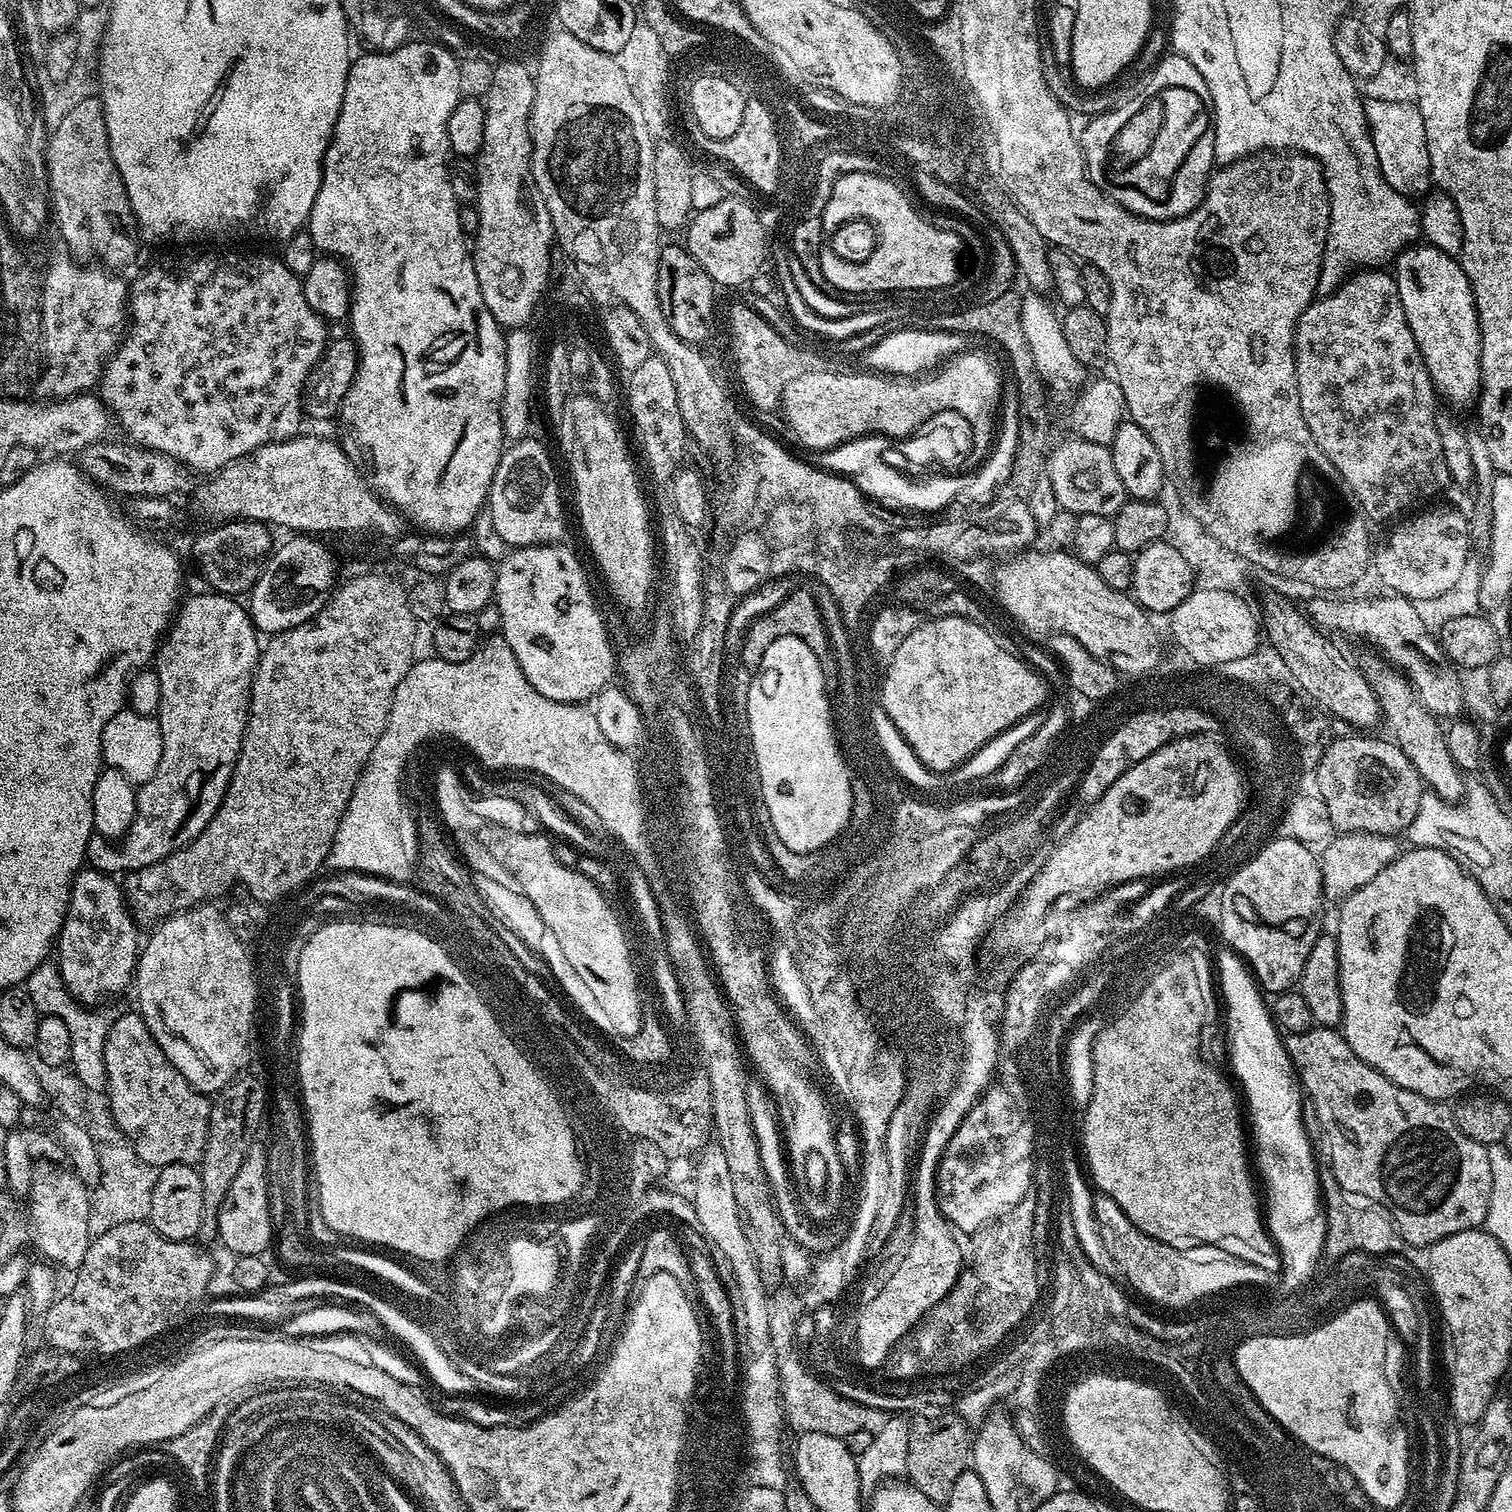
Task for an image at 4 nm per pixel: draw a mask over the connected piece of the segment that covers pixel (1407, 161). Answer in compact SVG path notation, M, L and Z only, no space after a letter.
M1365 99L1364 116L1374 142L1375 153L1378 155L1379 168L1390 186L1410 198L1416 197L1416 194L1425 195L1434 181L1429 148L1426 146L1425 124L1422 122L1419 105L1408 100Z

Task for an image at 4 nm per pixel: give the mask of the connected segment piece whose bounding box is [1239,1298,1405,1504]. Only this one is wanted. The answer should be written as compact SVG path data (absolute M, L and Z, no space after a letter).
M1369 1299L1356 1300L1349 1308L1342 1309L1333 1320L1325 1319L1322 1330L1316 1332L1316 1335L1295 1340L1252 1340L1251 1344L1245 1344L1244 1348L1240 1349L1240 1371L1244 1373L1242 1382L1252 1392L1257 1402L1272 1415L1293 1440L1299 1440L1311 1452L1317 1452L1320 1456L1330 1458L1335 1464L1341 1464L1344 1468L1348 1468L1350 1474L1354 1474L1354 1478L1360 1484L1360 1489L1366 1495L1371 1493L1380 1504L1396 1504L1396 1501L1400 1500L1400 1497L1404 1494L1405 1487L1405 1436L1404 1432L1401 1432L1400 1424L1397 1423L1396 1405L1393 1404L1392 1394L1389 1392L1390 1387L1393 1386L1393 1381L1388 1379L1387 1374L1384 1373L1384 1363L1388 1364L1390 1360L1390 1316L1375 1299Z

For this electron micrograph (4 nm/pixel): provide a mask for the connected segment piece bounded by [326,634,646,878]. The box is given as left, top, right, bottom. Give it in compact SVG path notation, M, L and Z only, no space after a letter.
M500 634L489 635L480 647L474 650L474 654L466 658L466 662L431 659L417 659L412 669L402 678L402 682L398 682L386 730L382 738L378 738L368 759L368 767L354 786L354 794L342 814L342 822L338 822L338 830L334 834L334 842L326 861L329 869L332 867L332 870L339 870L344 874L363 873L381 878L389 875L408 876L411 863L401 834L399 813L400 767L404 763L405 753L412 749L413 744L417 744L421 737L436 732L457 733L460 739L475 748L475 758L485 769L520 768L519 770L524 772L546 774L546 778L578 794L578 798L582 798L586 806L591 806L601 816L604 832L619 841L629 857L633 857L636 852L642 852L634 846L638 842L643 843L640 822L646 817L640 794L642 776L636 773L636 764L632 761L633 753L623 748L615 748L602 735L602 730L598 730L596 714L591 707L583 703L563 704L538 694L538 690L530 686L522 666L518 666L514 650L510 650L510 646Z

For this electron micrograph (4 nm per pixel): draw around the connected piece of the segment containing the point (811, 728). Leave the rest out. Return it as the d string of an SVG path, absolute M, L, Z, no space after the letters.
M780 637L771 642L768 649L761 651L761 660L755 669L752 681L756 684L755 690L750 692L750 726L756 731L756 752L758 753L758 772L764 775L764 793L766 794L766 809L769 811L767 823L776 839L780 840L795 852L813 852L824 848L848 825L851 818L852 792L846 786L843 778L843 768L839 752L841 750L837 741L837 734L833 727L833 712L829 705L828 692L824 688L822 669L818 664L812 649L800 637Z

